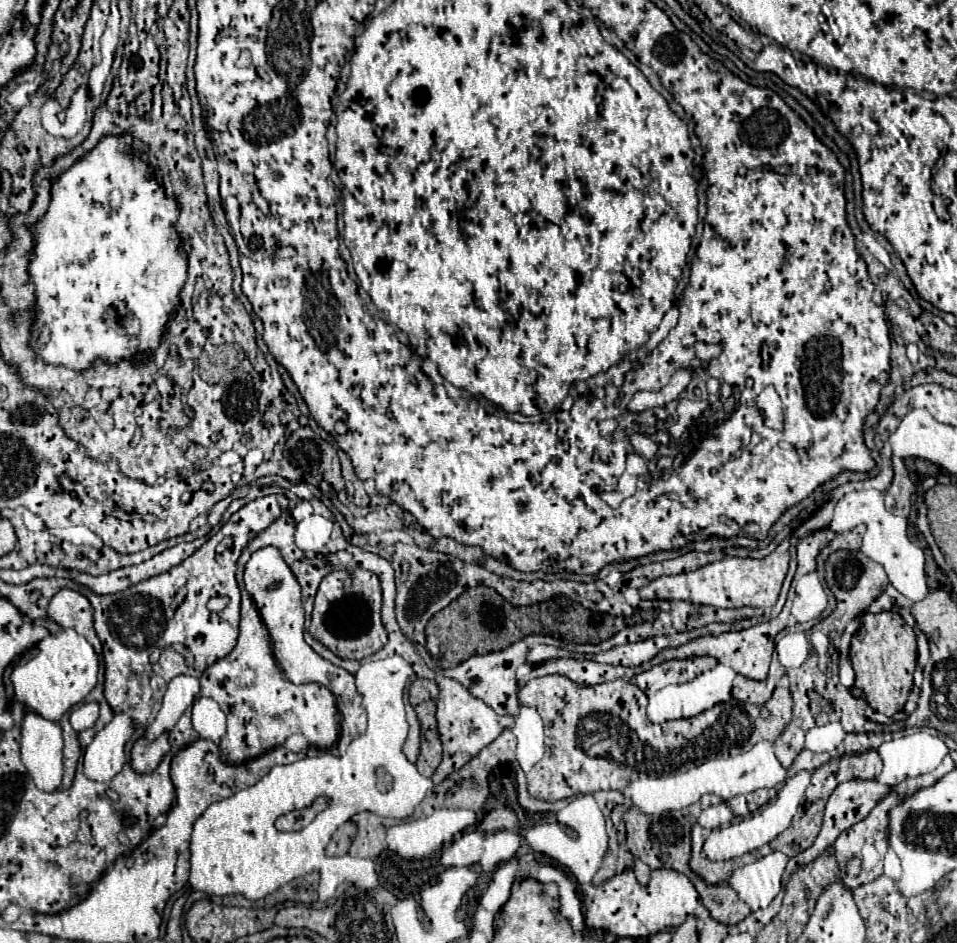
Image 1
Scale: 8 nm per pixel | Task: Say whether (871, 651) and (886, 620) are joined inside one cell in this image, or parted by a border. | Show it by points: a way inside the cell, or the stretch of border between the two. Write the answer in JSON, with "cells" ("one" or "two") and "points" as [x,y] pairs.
{"cells":"one","points":[[877,636]]}

